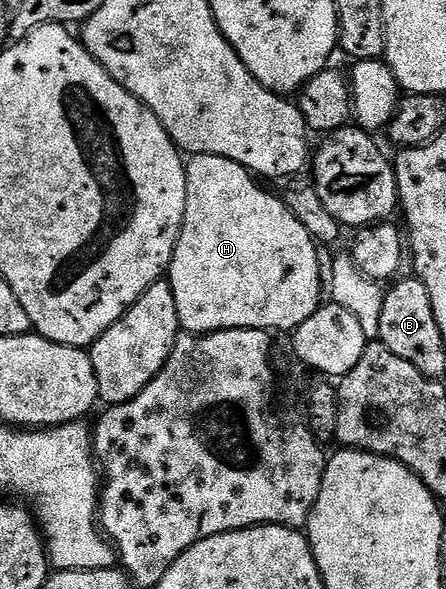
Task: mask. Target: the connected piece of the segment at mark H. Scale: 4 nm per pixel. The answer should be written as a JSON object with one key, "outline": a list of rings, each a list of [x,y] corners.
{"outline":[[[192,156],[185,164],[185,176],[187,209],[167,272],[181,331],[191,335],[227,329],[293,333],[323,303],[323,263],[321,267],[318,244],[303,229],[303,221],[291,213],[280,194],[272,195],[267,188],[260,187],[265,185],[246,167],[227,157]]]}

